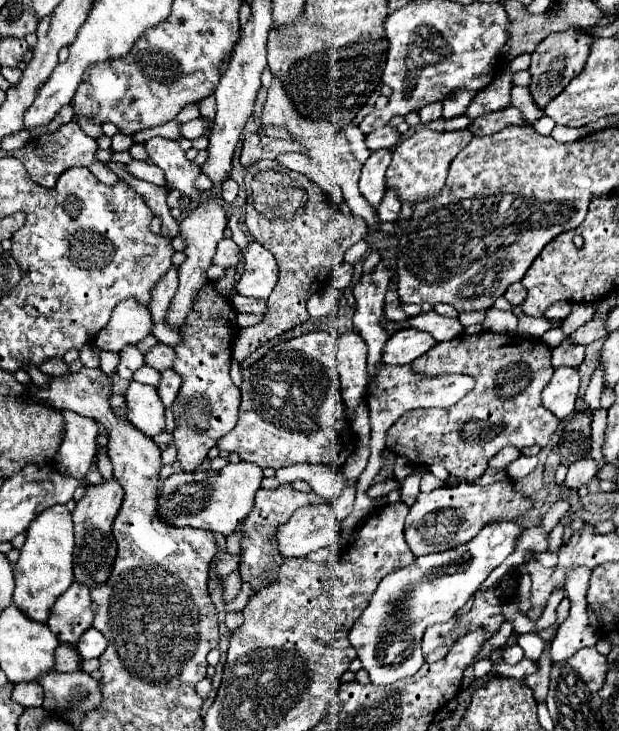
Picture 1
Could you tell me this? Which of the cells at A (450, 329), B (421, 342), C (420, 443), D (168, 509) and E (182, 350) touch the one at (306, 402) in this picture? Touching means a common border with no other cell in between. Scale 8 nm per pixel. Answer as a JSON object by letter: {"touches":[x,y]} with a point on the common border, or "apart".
{"A":"apart","B":"apart","C":"apart","D":{"touches":[253,463]},"E":{"touches":[237,417]}}

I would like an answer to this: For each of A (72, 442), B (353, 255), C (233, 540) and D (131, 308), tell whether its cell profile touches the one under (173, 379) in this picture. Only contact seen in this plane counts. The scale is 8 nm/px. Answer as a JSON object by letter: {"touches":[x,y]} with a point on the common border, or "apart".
{"A":"apart","B":"apart","C":"apart","D":"apart"}

